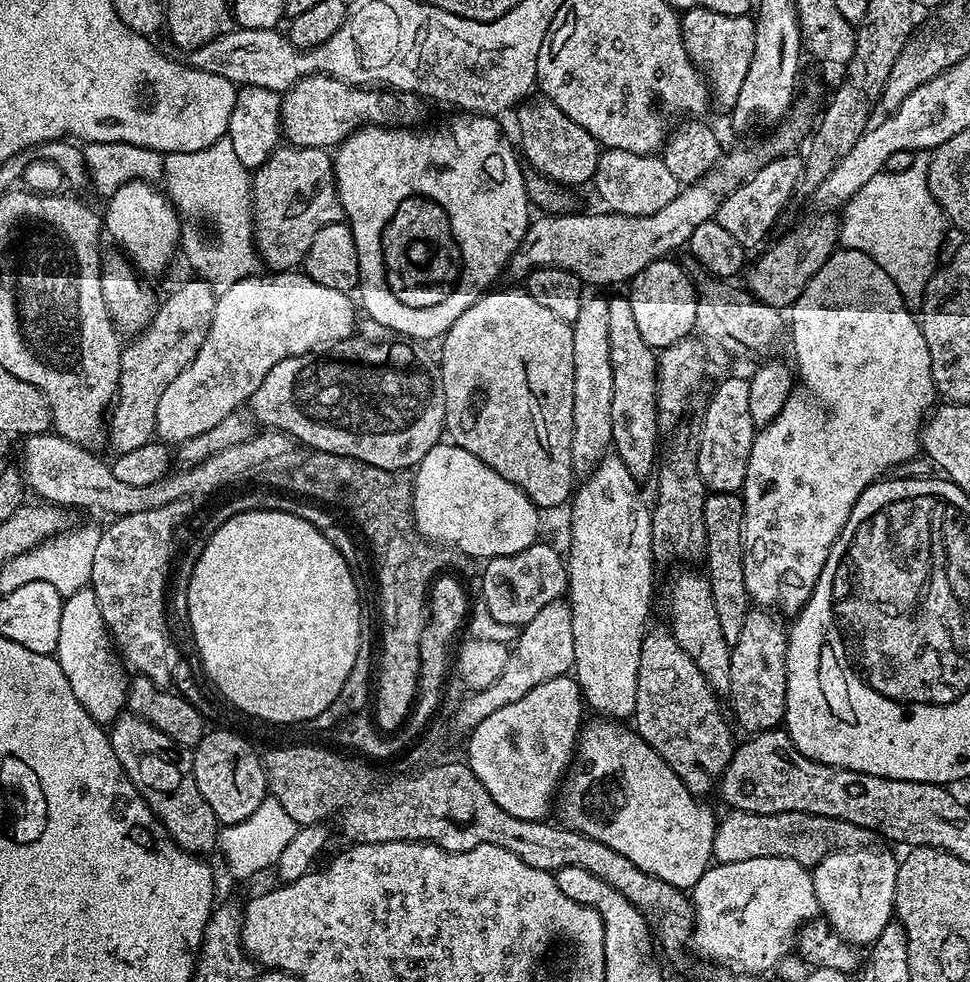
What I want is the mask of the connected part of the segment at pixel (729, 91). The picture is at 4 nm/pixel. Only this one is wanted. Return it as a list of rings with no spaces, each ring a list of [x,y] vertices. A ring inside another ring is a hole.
[[[691,8],[683,13],[680,29],[688,56],[693,64],[700,69],[705,80],[708,81],[711,99],[724,114],[731,113],[732,108],[738,102],[738,94],[742,91],[742,82],[746,82],[746,70],[750,70],[750,58],[754,58],[754,30],[756,21],[751,15],[730,16],[718,14],[705,8]]]

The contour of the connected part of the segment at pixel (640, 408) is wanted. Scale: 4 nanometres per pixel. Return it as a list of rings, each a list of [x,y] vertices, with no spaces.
[[[627,295],[608,300],[610,316],[610,366],[614,378],[614,402],[612,403],[612,442],[615,455],[626,462],[626,470],[637,478],[651,477],[658,464],[656,432],[658,433],[656,409],[657,353],[642,342],[642,334],[634,323],[634,310],[630,310]]]

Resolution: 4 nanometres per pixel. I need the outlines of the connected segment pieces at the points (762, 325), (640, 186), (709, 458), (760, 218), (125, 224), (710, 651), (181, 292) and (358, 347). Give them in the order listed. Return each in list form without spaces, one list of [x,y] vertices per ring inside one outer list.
[[[696,270],[691,273],[691,278],[693,284],[696,285],[696,327],[695,331],[697,333],[701,332],[702,335],[705,336],[706,339],[709,340],[712,344],[717,344],[720,348],[733,348],[736,352],[764,352],[767,350],[768,347],[771,346],[772,343],[775,342],[776,339],[780,336],[780,330],[783,328],[785,329],[786,320],[784,320],[780,315],[782,315],[781,309],[774,308],[768,304],[764,304],[762,301],[757,300],[755,296],[748,290],[742,290],[742,292],[738,293],[736,296],[736,292],[731,287],[733,286],[729,281],[721,280],[719,276],[710,276],[707,272],[703,270]]]
[[[617,148],[601,153],[600,161],[594,164],[594,184],[596,180],[596,192],[604,199],[605,209],[625,214],[651,214],[662,210],[662,206],[680,192],[682,185],[676,181],[674,174],[670,174],[670,170],[666,170],[659,155],[643,156]]]
[[[728,376],[712,392],[708,405],[704,408],[704,416],[700,420],[700,445],[698,446],[698,474],[702,474],[702,482],[708,492],[739,493],[744,486],[748,455],[752,449],[752,439],[756,437],[758,428],[753,424],[749,409],[750,386],[743,376]]]
[[[785,154],[767,161],[747,182],[737,184],[729,196],[724,197],[716,210],[714,219],[729,233],[738,238],[746,250],[756,248],[768,236],[776,219],[784,212],[788,199],[795,194],[804,174],[804,157],[800,154]]]
[[[144,182],[124,183],[107,197],[108,209],[102,212],[103,231],[112,235],[120,247],[117,249],[144,274],[162,271],[181,247],[181,213],[161,189],[160,192]]]
[[[703,571],[680,572],[673,578],[672,589],[668,592],[668,614],[672,618],[670,631],[678,646],[690,654],[694,666],[698,666],[713,692],[726,694],[730,690],[732,649],[726,638],[722,638],[718,610],[714,610],[714,594],[710,594],[710,582]]]
[[[191,278],[185,284],[180,284],[168,298],[157,307],[148,327],[133,340],[132,345],[125,347],[120,354],[120,381],[116,387],[116,398],[106,420],[106,440],[112,443],[113,453],[119,454],[138,450],[138,446],[149,443],[156,431],[156,415],[158,414],[158,398],[166,394],[166,386],[194,362],[198,350],[202,350],[202,342],[206,342],[206,334],[214,322],[216,310],[217,289],[205,280]]]
[[[353,338],[350,340],[340,340],[336,344],[331,345],[327,350],[321,351],[319,354],[316,352],[308,352],[305,356],[291,356],[286,358],[282,362],[278,362],[274,366],[274,370],[270,370],[270,374],[266,374],[266,378],[262,378],[262,386],[258,386],[260,396],[256,402],[260,402],[260,398],[268,398],[270,404],[284,404],[290,396],[290,390],[292,390],[292,402],[294,406],[302,412],[304,418],[308,418],[310,422],[318,424],[318,418],[320,418],[320,424],[322,426],[328,426],[328,428],[334,428],[334,430],[342,430],[342,426],[346,428],[352,428],[356,432],[366,432],[366,436],[382,436],[382,434],[398,434],[398,432],[406,432],[406,430],[412,430],[414,424],[418,424],[418,428],[428,428],[428,426],[444,426],[444,392],[440,389],[440,381],[438,379],[438,368],[435,363],[432,364],[423,356],[420,352],[415,352],[408,344],[403,344],[403,339],[396,338],[393,344],[384,344],[388,342],[376,342],[380,344],[371,344],[368,340],[359,340],[359,338]]]

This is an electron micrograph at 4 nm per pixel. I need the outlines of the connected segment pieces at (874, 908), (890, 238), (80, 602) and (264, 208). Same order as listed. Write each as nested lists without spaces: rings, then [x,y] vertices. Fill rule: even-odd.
[[[876,847],[833,850],[811,869],[823,919],[848,944],[870,946],[894,918],[898,860]]]
[[[917,162],[904,173],[879,172],[870,178],[870,182],[866,182],[866,186],[862,186],[862,190],[858,190],[858,194],[854,194],[854,198],[843,205],[843,212],[844,216],[839,221],[839,243],[845,248],[862,250],[862,254],[874,258],[874,262],[878,262],[878,266],[890,274],[905,302],[919,302],[930,278],[936,273],[941,259],[940,247],[944,244],[944,224],[946,228],[945,214],[928,189],[925,165]]]
[[[91,586],[66,597],[62,608],[62,630],[58,630],[58,646],[54,655],[56,661],[62,666],[62,674],[66,674],[66,682],[70,682],[70,690],[74,690],[74,698],[78,698],[80,705],[100,725],[111,725],[112,721],[125,711],[130,676],[116,645],[112,643],[112,633],[108,631],[106,622],[102,618],[98,598]]]
[[[278,146],[273,152],[268,155],[266,162],[259,165],[251,173],[250,179],[252,181],[252,226],[253,234],[255,236],[256,250],[259,253],[261,261],[265,265],[269,264],[273,273],[277,272],[291,272],[299,269],[306,258],[306,250],[310,250],[310,242],[314,242],[314,234],[318,234],[318,230],[322,230],[322,226],[327,224],[338,224],[344,220],[344,207],[336,193],[336,186],[334,177],[332,175],[332,161],[333,157],[330,155],[329,149],[326,148],[293,148],[291,146]]]

